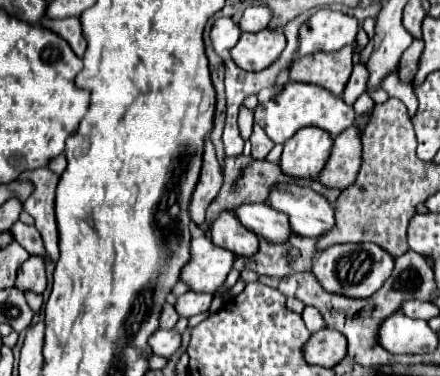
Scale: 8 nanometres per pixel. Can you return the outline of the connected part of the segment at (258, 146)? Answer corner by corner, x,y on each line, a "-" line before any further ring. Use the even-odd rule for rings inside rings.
254,125
250,143
252,143
252,157
254,157
254,159
266,159
266,155
268,155
268,153
272,151
272,147
274,147
272,139
266,137
266,133
260,129
260,125

